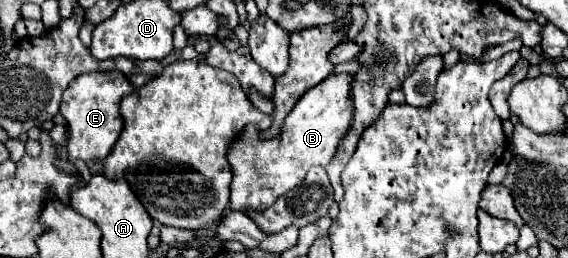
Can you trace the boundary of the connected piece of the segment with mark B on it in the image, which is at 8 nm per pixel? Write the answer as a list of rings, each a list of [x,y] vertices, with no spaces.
[[[331,74],[323,84],[303,94],[291,114],[285,118],[281,134],[273,140],[259,140],[259,128],[247,126],[239,138],[229,144],[229,164],[233,172],[229,208],[247,214],[249,210],[267,210],[281,194],[295,188],[311,166],[327,166],[337,144],[353,120],[349,82],[351,74]]]

